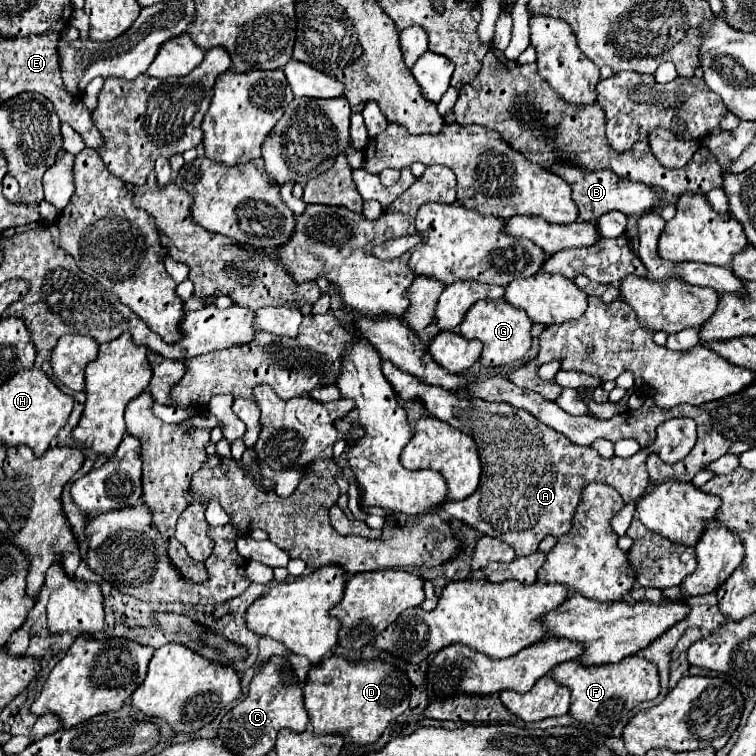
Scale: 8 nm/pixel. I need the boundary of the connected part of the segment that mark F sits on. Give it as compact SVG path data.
M627 656L619 664L603 664L603 666L583 666L577 660L571 660L555 666L553 678L571 690L569 714L579 722L587 722L595 726L615 724L637 704L657 698L661 690L657 666L641 656Z

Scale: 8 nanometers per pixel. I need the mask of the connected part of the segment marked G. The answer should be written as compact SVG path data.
M505 298L477 300L467 310L463 322L459 324L461 334L465 338L477 338L483 342L483 354L481 354L483 366L503 366L521 360L531 348L531 326L533 326L531 318L523 310L511 306Z

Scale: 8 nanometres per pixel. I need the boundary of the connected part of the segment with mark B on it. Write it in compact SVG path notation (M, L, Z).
M557 162L557 164L553 164L553 172L563 176L569 182L569 186L573 188L573 200L579 206L579 218L581 220L597 220L599 216L603 216L611 210L619 210L627 216L641 216L643 212L649 212L655 204L659 204L659 196L653 192L653 188L639 184L639 182L625 180L611 170L589 172L585 168L577 168L571 164L559 164Z

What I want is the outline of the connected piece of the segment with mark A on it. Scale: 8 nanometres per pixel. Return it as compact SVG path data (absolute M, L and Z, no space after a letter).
M383 360L383 374L401 400L423 402L431 416L469 434L477 442L483 466L477 490L461 502L443 504L441 510L487 536L507 542L515 548L517 556L537 552L537 546L545 536L559 538L569 532L575 508L581 500L581 490L589 482L613 486L625 502L635 502L649 486L645 470L649 450L639 450L639 444L633 438L617 440L615 456L605 460L593 448L573 444L563 434L535 420L535 416L511 408L509 404L459 398L445 388L423 384L389 360Z

